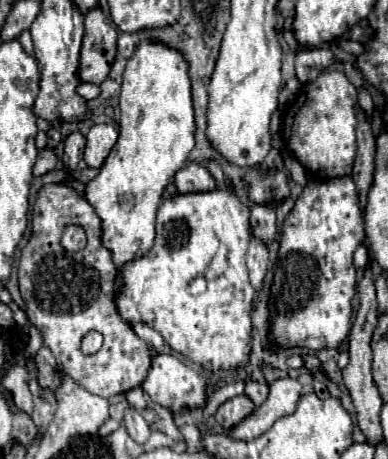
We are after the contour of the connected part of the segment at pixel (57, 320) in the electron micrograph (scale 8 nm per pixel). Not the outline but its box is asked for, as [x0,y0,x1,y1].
[19,185,157,399]

